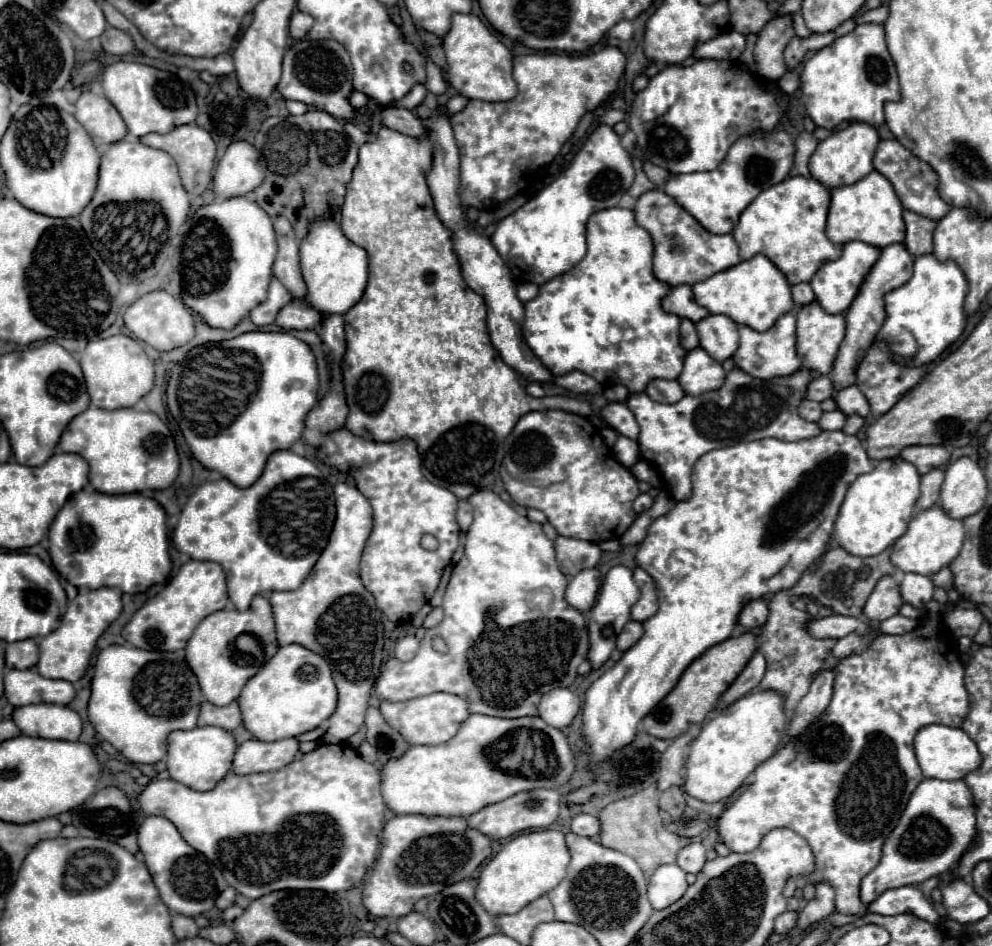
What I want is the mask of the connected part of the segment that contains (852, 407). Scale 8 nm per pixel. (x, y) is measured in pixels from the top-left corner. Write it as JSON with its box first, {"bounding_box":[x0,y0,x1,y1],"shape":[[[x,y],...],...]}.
{"bounding_box":[836,385,870,417],"shape":[[[852,385],[848,389],[842,389],[836,395],[836,405],[846,415],[854,415],[854,413],[860,415],[860,417],[868,417],[870,415],[870,407],[866,403],[866,397],[862,395],[862,391],[856,385]]]}

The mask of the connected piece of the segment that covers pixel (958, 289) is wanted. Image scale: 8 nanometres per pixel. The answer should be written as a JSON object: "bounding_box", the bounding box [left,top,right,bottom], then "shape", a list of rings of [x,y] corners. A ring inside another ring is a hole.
{"bounding_box":[874,255,968,367],"shape":[[[922,255],[914,261],[914,275],[902,287],[884,295],[886,321],[876,333],[874,343],[888,343],[898,349],[898,363],[926,367],[936,361],[964,331],[964,299],[968,293],[966,277],[954,261],[938,261],[934,255]]]}

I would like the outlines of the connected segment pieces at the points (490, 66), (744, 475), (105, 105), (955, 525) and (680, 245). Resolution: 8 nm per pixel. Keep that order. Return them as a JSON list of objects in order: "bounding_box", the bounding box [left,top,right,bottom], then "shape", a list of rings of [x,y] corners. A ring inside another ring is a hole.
[{"bounding_box":[442,15,516,101],"shape":[[[460,15],[452,17],[452,29],[444,35],[442,47],[446,53],[446,81],[466,99],[480,101],[510,101],[516,95],[516,83],[512,79],[512,53],[498,41],[498,37],[476,17]]]},{"bounding_box":[582,431,872,763],"shape":[[[822,431],[816,437],[794,443],[760,439],[714,449],[702,455],[692,471],[696,471],[696,475],[692,473],[692,497],[676,503],[672,511],[654,519],[648,537],[636,553],[638,567],[656,583],[660,609],[642,623],[642,639],[586,691],[582,733],[592,749],[594,763],[608,759],[614,751],[634,741],[642,717],[674,689],[686,667],[706,649],[730,637],[746,603],[790,589],[802,571],[826,551],[824,547],[830,541],[842,499],[858,475],[872,471],[872,459],[856,435]]]},{"bounding_box":[74,91,128,147],"shape":[[[84,91],[80,95],[74,117],[88,131],[96,147],[122,141],[128,133],[116,107],[106,97],[94,95],[92,91]]]},{"bounding_box":[892,505,964,575],"shape":[[[934,505],[918,515],[908,525],[908,531],[892,547],[892,565],[904,573],[934,575],[942,567],[948,567],[950,561],[960,553],[964,541],[964,525],[958,519],[950,519],[940,505]]]},{"bounding_box":[634,189,740,285],"shape":[[[652,189],[638,197],[634,207],[636,223],[644,227],[654,243],[654,275],[670,285],[694,285],[700,281],[706,281],[714,273],[720,273],[724,269],[730,269],[740,263],[738,245],[734,243],[732,235],[712,235],[708,233],[690,213],[686,213],[670,195],[666,195],[662,189]],[[672,207],[672,215],[660,215],[662,209]]]}]

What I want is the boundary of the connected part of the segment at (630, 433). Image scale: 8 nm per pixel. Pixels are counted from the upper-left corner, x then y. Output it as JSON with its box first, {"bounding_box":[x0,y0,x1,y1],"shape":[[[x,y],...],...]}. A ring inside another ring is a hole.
{"bounding_box":[600,403,638,439],"shape":[[[608,403],[606,407],[602,407],[600,417],[606,423],[610,423],[610,427],[616,429],[620,435],[624,435],[628,439],[638,437],[638,423],[636,423],[632,411],[624,403]]]}

